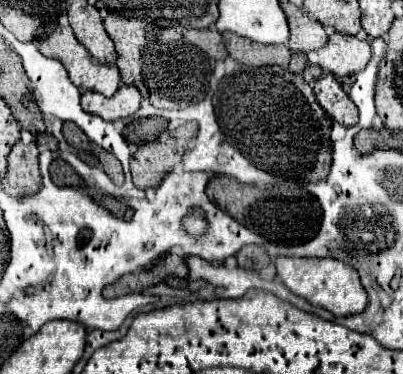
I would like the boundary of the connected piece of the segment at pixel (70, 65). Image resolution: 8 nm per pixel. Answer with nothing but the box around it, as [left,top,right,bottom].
[39,28,121,98]

